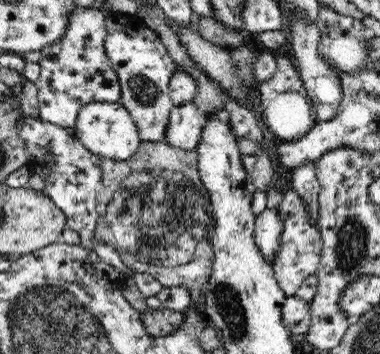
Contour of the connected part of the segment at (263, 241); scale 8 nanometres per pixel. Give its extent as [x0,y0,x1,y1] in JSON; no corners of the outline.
[254,208,282,263]

